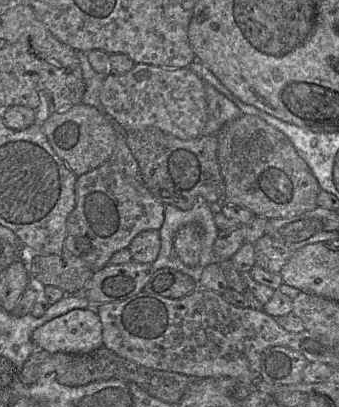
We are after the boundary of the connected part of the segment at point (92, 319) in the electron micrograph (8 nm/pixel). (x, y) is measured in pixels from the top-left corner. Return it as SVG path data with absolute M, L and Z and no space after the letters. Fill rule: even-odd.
M95 308L73 309L36 328L32 341L49 353L85 354L103 345L102 324Z

